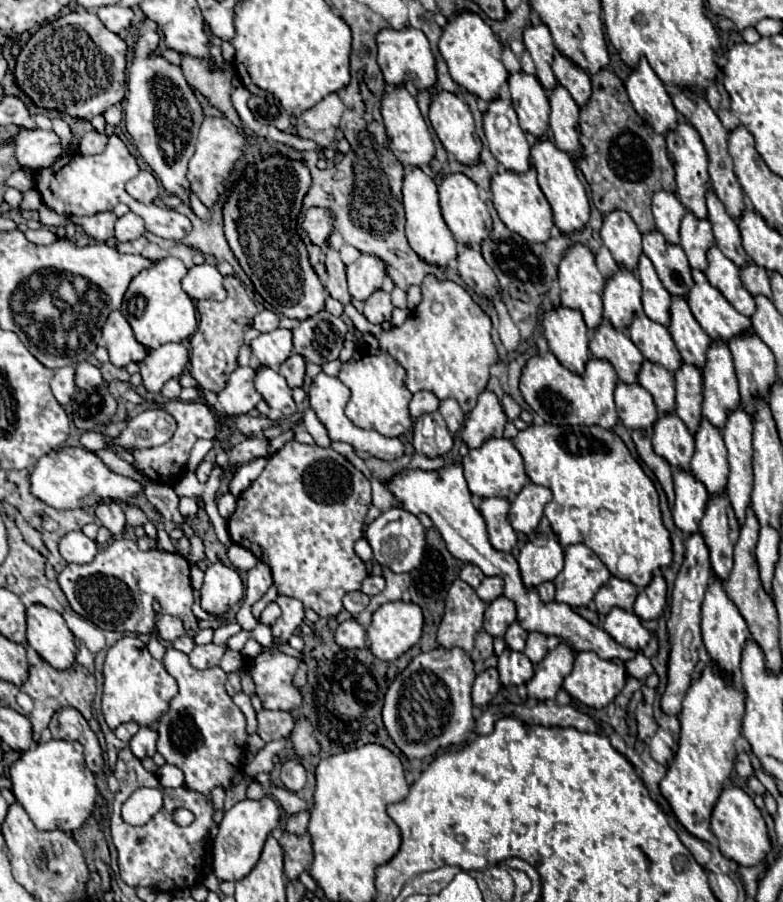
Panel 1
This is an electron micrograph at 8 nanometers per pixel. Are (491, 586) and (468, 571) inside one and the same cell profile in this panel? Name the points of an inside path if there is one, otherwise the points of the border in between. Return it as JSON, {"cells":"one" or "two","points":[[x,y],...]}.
{"cells":"two","points":[[476,590],[479,588],[481,581],[486,576]]}

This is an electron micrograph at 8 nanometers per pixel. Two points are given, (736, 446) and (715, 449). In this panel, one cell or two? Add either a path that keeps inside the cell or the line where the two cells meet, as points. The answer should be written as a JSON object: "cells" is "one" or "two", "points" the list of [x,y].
{"cells":"two","points":[[722,430],[723,441],[725,442],[725,447],[727,448],[728,464],[730,469],[728,483],[726,486],[726,492]]}

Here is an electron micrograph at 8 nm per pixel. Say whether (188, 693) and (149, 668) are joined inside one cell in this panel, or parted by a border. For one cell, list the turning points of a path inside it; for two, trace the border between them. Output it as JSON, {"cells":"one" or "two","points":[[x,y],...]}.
{"cells":"two","points":[[155,726],[160,716],[168,711],[170,702],[178,693],[177,680],[165,669],[162,661]]}

